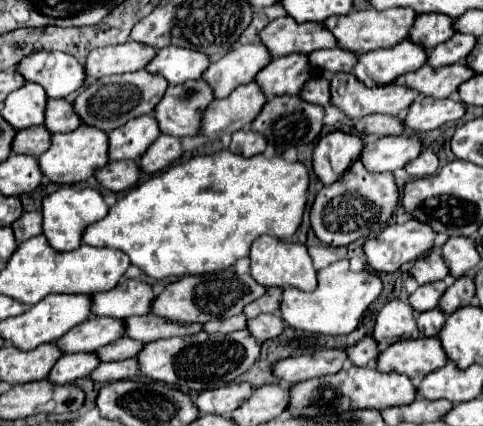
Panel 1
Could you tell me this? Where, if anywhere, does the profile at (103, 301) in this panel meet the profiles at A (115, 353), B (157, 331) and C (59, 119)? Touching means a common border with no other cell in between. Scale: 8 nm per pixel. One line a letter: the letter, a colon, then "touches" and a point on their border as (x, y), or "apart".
A: apart
B: touches (136, 315)
C: apart

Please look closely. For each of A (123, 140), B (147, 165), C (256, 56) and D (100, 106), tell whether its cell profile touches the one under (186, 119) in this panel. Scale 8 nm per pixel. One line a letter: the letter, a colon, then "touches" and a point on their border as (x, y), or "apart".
A: touches (157, 122)
B: touches (170, 135)
C: touches (209, 87)
D: touches (160, 99)

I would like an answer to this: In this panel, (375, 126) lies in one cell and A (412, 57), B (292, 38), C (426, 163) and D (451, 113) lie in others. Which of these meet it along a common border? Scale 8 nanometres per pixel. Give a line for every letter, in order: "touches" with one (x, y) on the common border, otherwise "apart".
A: apart
B: apart
C: apart
D: touches (403, 123)

